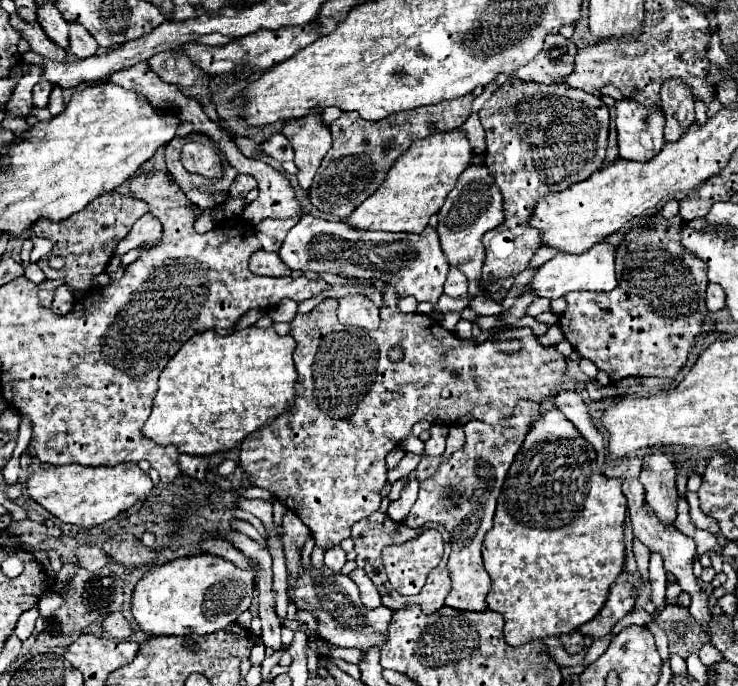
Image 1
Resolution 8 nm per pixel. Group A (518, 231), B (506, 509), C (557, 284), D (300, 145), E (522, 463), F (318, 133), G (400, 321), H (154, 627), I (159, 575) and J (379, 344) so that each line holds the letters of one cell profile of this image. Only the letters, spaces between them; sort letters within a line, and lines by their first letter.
A
B E
C
D F
G J
H I

